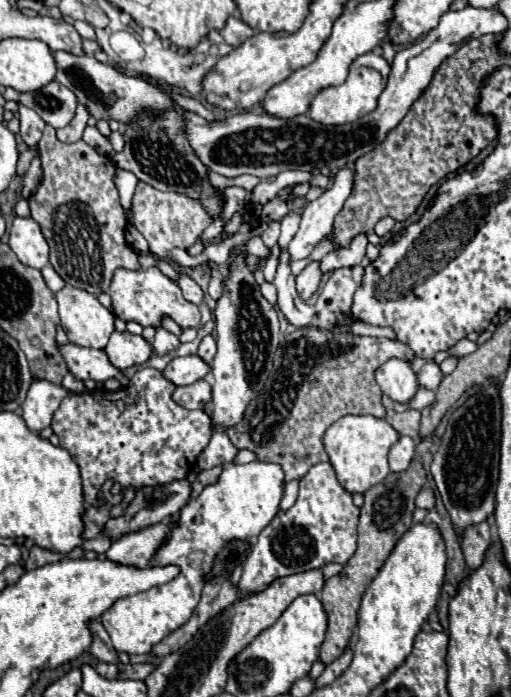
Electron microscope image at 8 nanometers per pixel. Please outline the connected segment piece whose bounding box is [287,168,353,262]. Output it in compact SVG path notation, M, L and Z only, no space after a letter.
M343 168L337 172L331 188L327 188L327 192L321 198L305 206L299 230L287 246L291 262L307 258L313 252L313 248L331 232L335 216L341 212L347 196L351 194L351 184L353 170Z

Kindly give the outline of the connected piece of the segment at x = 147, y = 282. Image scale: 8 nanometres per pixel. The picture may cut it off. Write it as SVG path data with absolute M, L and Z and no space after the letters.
M151 266L147 270L117 268L115 274L113 274L113 280L111 280L111 286L109 286L107 294L111 296L113 314L117 318L121 318L123 322L137 322L143 328L145 326L159 328L161 326L161 318L169 316L183 330L185 328L199 328L199 320L201 320L199 308L193 302L185 300L183 294L181 294L179 284L175 280L171 280L169 276L165 276L157 266Z

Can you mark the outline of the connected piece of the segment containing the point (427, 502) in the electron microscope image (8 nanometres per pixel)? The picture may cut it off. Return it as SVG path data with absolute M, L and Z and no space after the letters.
M425 486L425 488L419 492L415 504L417 504L419 508L427 508L427 510L431 510L431 508L435 506L435 494L433 494L433 490L431 490L429 486Z

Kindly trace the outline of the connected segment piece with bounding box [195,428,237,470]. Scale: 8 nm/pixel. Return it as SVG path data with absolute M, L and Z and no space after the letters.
M215 428L213 436L211 436L211 440L207 444L207 448L197 458L195 468L197 470L205 470L205 468L229 464L235 458L235 454L237 454L237 448L231 444L231 440L225 434L225 430L223 428Z

